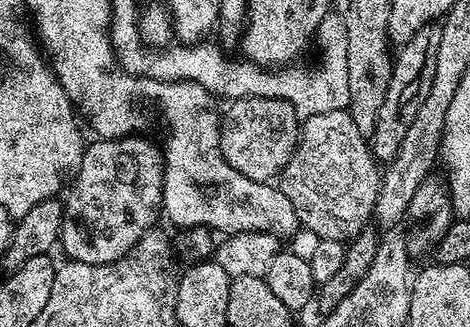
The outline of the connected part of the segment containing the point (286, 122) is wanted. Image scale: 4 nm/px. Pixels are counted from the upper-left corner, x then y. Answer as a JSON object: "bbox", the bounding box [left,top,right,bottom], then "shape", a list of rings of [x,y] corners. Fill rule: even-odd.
{"bbox":[221,94,300,181],"shape":[[[263,94],[263,95],[261,95],[261,96],[246,96],[246,97],[242,98],[242,99],[240,99],[240,100],[235,100],[235,101],[233,101],[233,103],[231,103],[231,104],[229,105],[229,107],[227,107],[227,108],[230,108],[230,109],[227,110],[226,114],[225,114],[225,112],[224,112],[224,119],[221,121],[221,150],[222,150],[222,154],[223,154],[224,158],[226,159],[226,161],[228,161],[228,163],[230,163],[231,166],[235,167],[236,170],[238,170],[238,171],[240,172],[240,174],[244,174],[244,175],[246,175],[246,176],[247,176],[248,178],[250,178],[250,179],[259,180],[259,181],[260,181],[260,174],[268,174],[268,172],[272,173],[272,175],[274,175],[275,177],[277,177],[277,176],[279,175],[279,173],[281,173],[282,169],[285,168],[285,166],[286,166],[286,164],[288,163],[288,161],[290,161],[290,155],[293,154],[295,148],[297,148],[297,146],[298,146],[298,138],[299,138],[299,135],[300,135],[300,116],[299,116],[299,120],[298,120],[297,114],[294,113],[294,108],[293,108],[293,106],[290,105],[289,102],[286,101],[286,100],[289,100],[289,99],[286,99],[286,98],[279,98],[277,95],[274,95],[274,94]],[[253,124],[255,124],[255,126],[258,127],[260,131],[262,131],[262,136],[263,136],[264,139],[266,139],[266,144],[267,144],[267,146],[270,147],[270,148],[250,148],[250,147],[253,146],[253,144],[258,144],[258,143],[260,143],[261,140],[262,140],[261,134],[258,133],[256,129],[250,128],[250,127],[253,126]]]}

